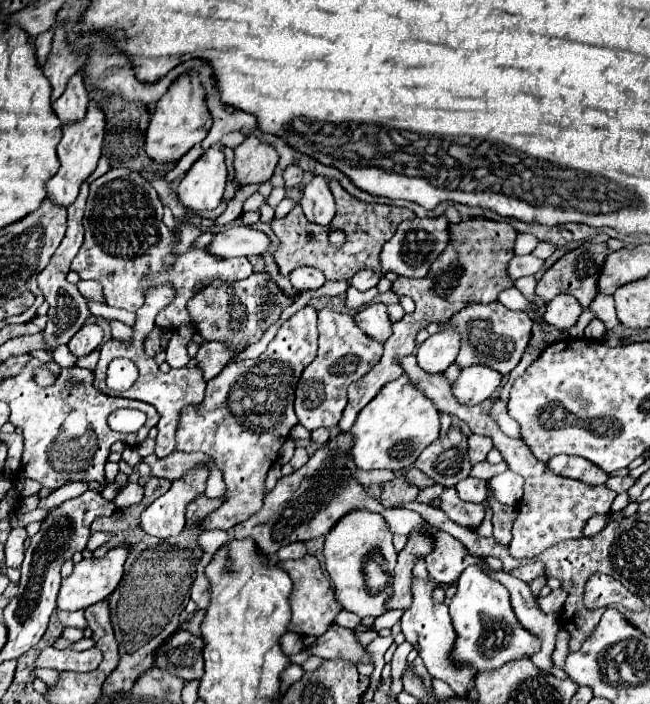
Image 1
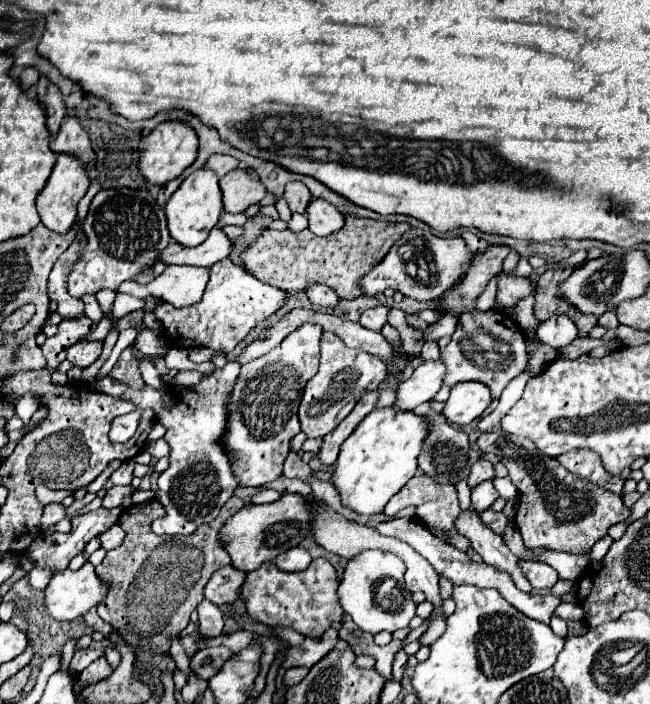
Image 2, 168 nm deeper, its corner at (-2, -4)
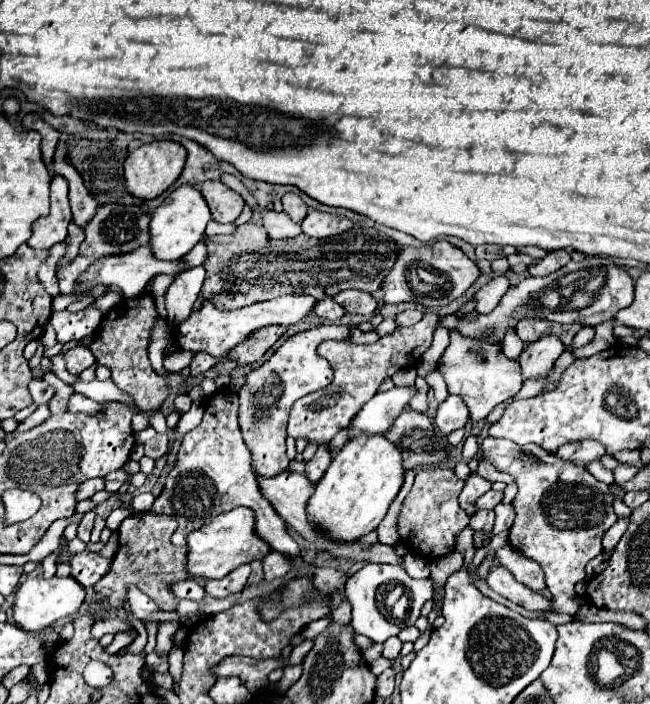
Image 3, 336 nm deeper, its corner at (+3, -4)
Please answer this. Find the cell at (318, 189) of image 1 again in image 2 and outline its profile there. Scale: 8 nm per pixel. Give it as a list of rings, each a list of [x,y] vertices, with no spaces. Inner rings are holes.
[[[313,199],[307,207],[307,215],[309,215],[309,229],[315,235],[335,233],[345,223],[343,215],[325,199]]]

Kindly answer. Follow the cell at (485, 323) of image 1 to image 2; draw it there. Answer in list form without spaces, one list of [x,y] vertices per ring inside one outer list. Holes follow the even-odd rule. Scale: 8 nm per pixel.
[[[475,311],[459,317],[457,329],[451,337],[451,343],[441,351],[443,361],[447,363],[445,385],[453,387],[461,381],[481,381],[489,385],[491,397],[497,399],[505,385],[515,379],[527,365],[525,335],[503,311]]]

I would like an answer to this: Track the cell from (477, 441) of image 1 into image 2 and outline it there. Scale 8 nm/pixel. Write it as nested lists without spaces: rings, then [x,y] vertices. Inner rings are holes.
[[[477,459],[475,465],[471,467],[471,473],[469,473],[469,477],[467,477],[467,483],[469,483],[469,487],[475,487],[475,485],[479,485],[481,481],[493,479],[493,477],[495,477],[493,465],[491,465],[489,461],[485,461],[485,459]]]

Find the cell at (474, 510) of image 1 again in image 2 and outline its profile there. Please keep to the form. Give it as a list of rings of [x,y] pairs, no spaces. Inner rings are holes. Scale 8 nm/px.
[[[461,511],[461,515],[455,519],[455,531],[471,541],[473,551],[479,553],[485,563],[511,573],[511,579],[515,581],[515,585],[519,585],[519,589],[531,591],[529,581],[519,569],[517,557],[509,551],[503,537],[495,535],[495,531],[491,531],[491,527],[487,527],[479,517],[481,515],[477,511]]]

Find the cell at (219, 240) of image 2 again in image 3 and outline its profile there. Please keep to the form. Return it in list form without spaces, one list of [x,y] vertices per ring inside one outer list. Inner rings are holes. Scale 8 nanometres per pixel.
[[[138,247],[130,253],[120,253],[120,255],[108,255],[108,257],[102,257],[98,259],[94,265],[90,265],[80,277],[78,277],[78,285],[76,291],[72,291],[72,295],[78,295],[78,293],[88,293],[90,289],[94,289],[96,285],[114,285],[114,287],[120,287],[122,289],[122,295],[124,297],[136,297],[138,293],[142,293],[142,289],[146,287],[146,283],[156,275],[156,273],[170,273],[174,275],[178,269],[182,267],[180,261],[158,261],[152,253],[150,253],[150,247]]]

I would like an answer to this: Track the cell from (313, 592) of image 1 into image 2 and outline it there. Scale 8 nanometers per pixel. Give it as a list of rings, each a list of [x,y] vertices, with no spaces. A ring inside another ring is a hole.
[[[313,559],[305,571],[281,571],[273,563],[263,563],[259,569],[247,573],[243,583],[243,597],[247,611],[255,621],[271,627],[291,627],[305,637],[321,639],[331,623],[343,619],[343,609],[337,601],[339,579],[335,569],[325,559]]]

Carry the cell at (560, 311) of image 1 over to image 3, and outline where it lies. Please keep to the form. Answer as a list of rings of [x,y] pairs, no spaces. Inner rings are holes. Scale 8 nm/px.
[[[542,337],[534,345],[528,345],[520,355],[522,377],[524,379],[546,377],[562,351],[564,345],[556,337]]]

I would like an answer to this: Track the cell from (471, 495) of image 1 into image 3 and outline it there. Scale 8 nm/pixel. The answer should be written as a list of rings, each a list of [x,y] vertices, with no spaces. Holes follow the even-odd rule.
[[[490,489],[488,493],[484,493],[484,495],[476,501],[476,507],[478,507],[478,509],[494,509],[494,507],[502,501],[502,497],[504,497],[502,491]]]

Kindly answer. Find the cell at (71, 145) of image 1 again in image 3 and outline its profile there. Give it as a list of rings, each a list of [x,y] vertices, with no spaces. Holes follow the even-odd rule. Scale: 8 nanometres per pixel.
[[[56,175],[50,183],[50,213],[34,223],[32,237],[26,241],[32,249],[50,249],[66,239],[70,225],[70,201],[66,193],[66,179]]]

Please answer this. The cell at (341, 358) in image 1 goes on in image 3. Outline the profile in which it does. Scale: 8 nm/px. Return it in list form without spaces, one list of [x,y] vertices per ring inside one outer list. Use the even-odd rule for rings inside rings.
[[[426,311],[424,319],[412,327],[396,327],[394,333],[382,337],[380,341],[372,345],[356,345],[356,343],[344,343],[344,341],[322,341],[318,347],[318,353],[326,357],[334,369],[334,381],[314,393],[306,395],[300,401],[292,405],[290,421],[288,421],[288,435],[290,437],[306,437],[312,443],[328,443],[332,437],[344,429],[350,423],[350,417],[358,413],[358,409],[376,395],[380,383],[388,377],[392,377],[400,369],[408,369],[410,365],[416,365],[416,361],[428,351],[432,343],[432,331],[438,325],[440,315]]]

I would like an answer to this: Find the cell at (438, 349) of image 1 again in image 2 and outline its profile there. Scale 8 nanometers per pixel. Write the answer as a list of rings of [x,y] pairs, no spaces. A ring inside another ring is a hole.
[[[441,357],[435,361],[423,361],[413,371],[413,375],[405,383],[401,383],[401,387],[397,391],[395,407],[411,411],[421,403],[431,401],[435,397],[435,393],[441,389],[445,373],[447,373],[447,367]]]

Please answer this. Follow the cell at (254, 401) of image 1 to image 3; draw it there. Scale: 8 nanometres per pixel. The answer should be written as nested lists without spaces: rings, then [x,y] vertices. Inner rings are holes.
[[[322,325],[310,331],[290,337],[262,367],[252,369],[246,379],[248,383],[238,391],[240,397],[240,427],[244,441],[254,459],[254,473],[260,477],[274,477],[288,469],[286,457],[286,423],[288,413],[304,395],[320,391],[332,383],[332,367],[322,359],[316,349],[322,341],[333,339],[346,341],[350,336],[350,325]]]

